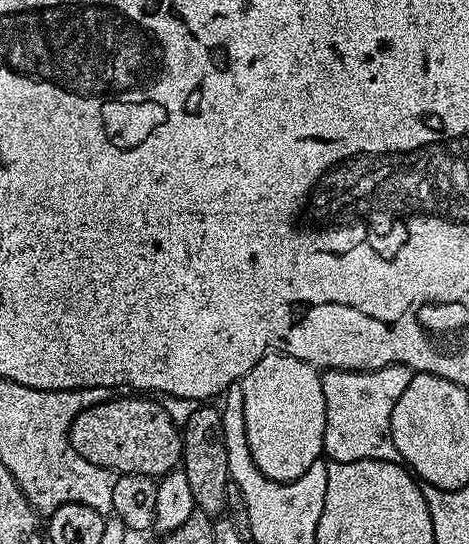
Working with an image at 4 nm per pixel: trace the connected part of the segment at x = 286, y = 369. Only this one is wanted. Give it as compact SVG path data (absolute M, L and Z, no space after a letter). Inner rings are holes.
M271 351L240 379L239 385L242 388L242 403L245 405L247 446L258 470L275 482L299 479L311 470L313 463L320 461L323 454L327 397L324 396L320 371L296 357Z

